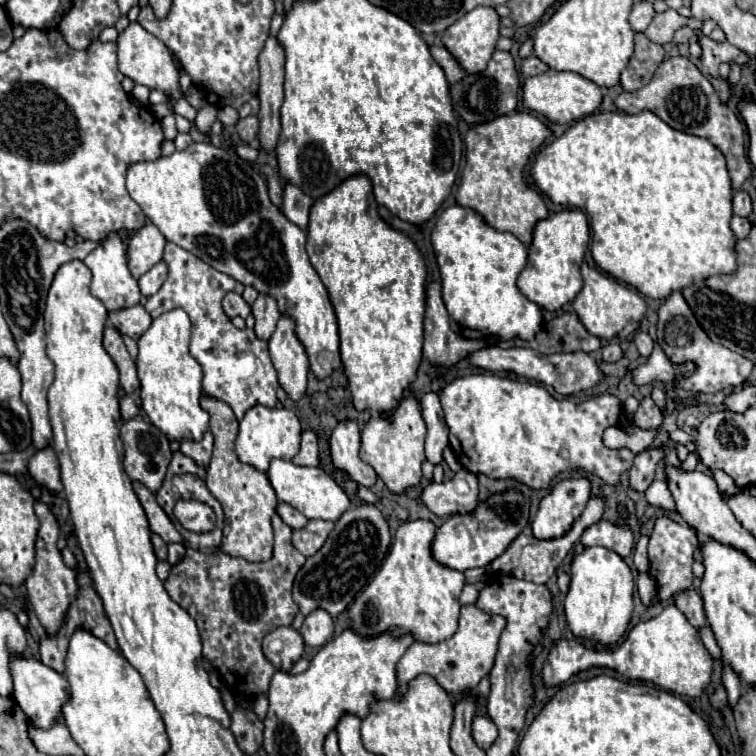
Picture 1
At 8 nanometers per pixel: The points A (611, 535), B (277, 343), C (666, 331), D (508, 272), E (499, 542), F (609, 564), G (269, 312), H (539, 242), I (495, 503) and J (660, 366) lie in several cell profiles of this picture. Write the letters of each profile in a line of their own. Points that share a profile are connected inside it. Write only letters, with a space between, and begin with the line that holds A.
A
B
C
D
E I
F
G
H
J

